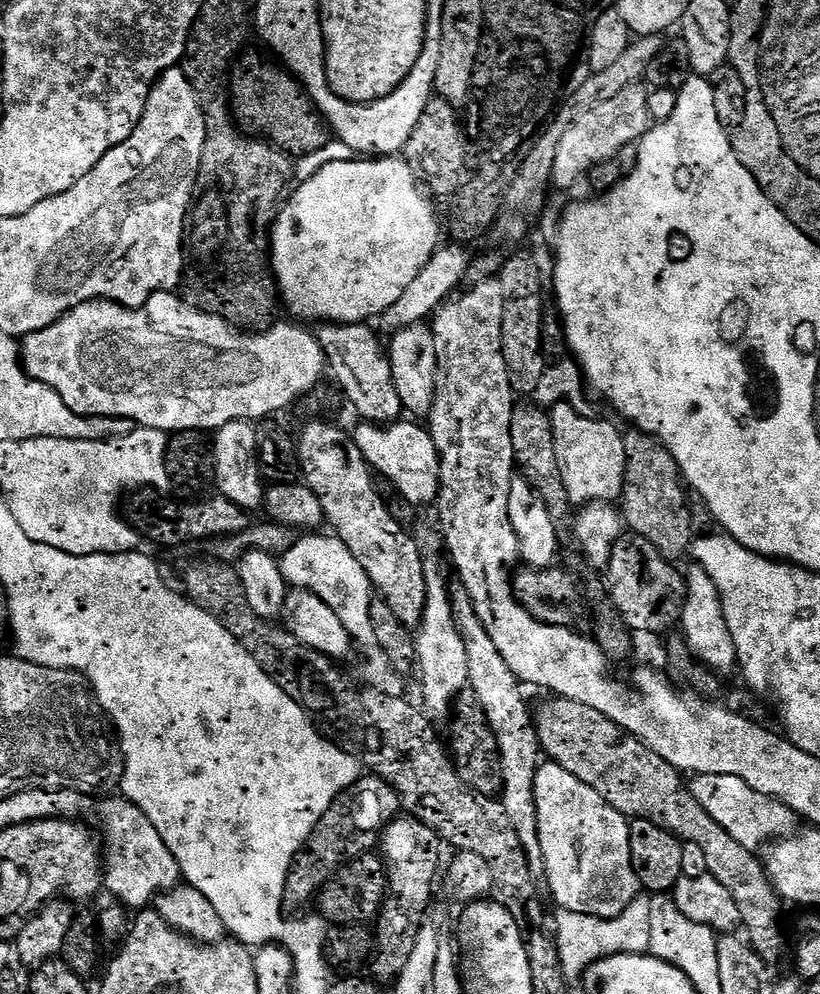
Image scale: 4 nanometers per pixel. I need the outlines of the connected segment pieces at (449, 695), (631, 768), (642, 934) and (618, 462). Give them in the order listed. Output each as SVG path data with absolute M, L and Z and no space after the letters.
M425 555L424 577L426 578L426 606L420 619L420 627L415 629L416 646L415 667L420 668L420 688L424 691L423 711L429 721L449 719L454 708L454 701L461 692L468 688L468 663L466 648L460 637L458 626L452 613L450 584L444 581L440 573L440 564L434 557Z
M548 698L548 701L534 712L536 733L540 739L543 755L553 764L560 764L574 778L586 782L614 810L632 820L649 820L659 828L672 833L677 840L693 844L702 849L706 858L708 874L730 894L734 906L738 908L740 923L746 929L751 947L760 956L770 957L772 948L780 944L780 932L776 929L776 919L780 916L782 901L776 895L776 887L768 881L765 867L755 860L753 849L738 846L726 830L714 822L702 810L702 806L692 797L686 787L686 780L676 771L666 758L658 758L637 736L619 728L606 714L598 714L591 706L582 706L582 702Z
M641 894L634 902L630 902L630 906L626 906L626 910L622 910L622 914L618 914L618 918L613 920L599 920L586 914L557 911L554 943L565 973L583 973L589 964L601 960L603 956L647 953L650 942L651 909L652 900L647 895Z
M556 404L550 409L554 430L554 450L569 505L587 506L601 502L616 502L624 495L626 446L624 432L608 420L578 414L568 404Z

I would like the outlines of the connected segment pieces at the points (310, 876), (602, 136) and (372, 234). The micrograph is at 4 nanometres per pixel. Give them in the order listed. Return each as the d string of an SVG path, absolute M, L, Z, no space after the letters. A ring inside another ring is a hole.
M371 774L363 775L340 794L330 809L322 814L302 850L292 859L283 890L285 915L297 915L299 908L311 899L313 901L338 869L367 855L377 845L385 824L395 819L401 808L400 797L393 788L380 777Z
M639 83L626 86L622 94L614 94L614 98L606 98L606 102L583 109L573 119L562 134L562 142L558 142L558 158L554 158L551 183L557 189L572 190L576 180L583 181L596 165L614 158L614 154L622 150L622 146L638 142L647 134L653 123L648 109L649 89L640 87L644 86Z
M348 158L352 160L332 160L329 164L324 164L309 180L304 180L295 185L294 191L289 195L284 202L283 210L278 214L276 223L272 226L272 235L270 237L270 259L272 261L272 274L276 277L276 286L279 295L288 303L288 308L293 312L295 319L300 322L308 322L304 320L320 320L316 322L327 322L329 324L362 324L372 322L372 319L383 317L384 312L390 306L394 306L394 302L398 302L398 298L402 298L402 294L406 294L406 286L410 286L410 282L414 282L414 278L418 278L418 274L422 274L422 266L426 266L426 262L430 262L430 258L435 254L437 248L441 247L442 239L440 240L440 220L436 217L436 208L431 199L426 195L425 189L416 180L414 174L411 173L410 166L403 158Z

